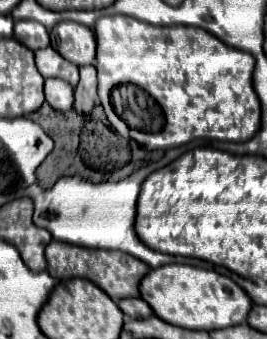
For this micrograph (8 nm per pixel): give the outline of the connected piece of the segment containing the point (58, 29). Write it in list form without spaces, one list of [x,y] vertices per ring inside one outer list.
[[[75,21],[57,23],[51,29],[51,47],[79,67],[91,65],[97,55],[95,33]]]

